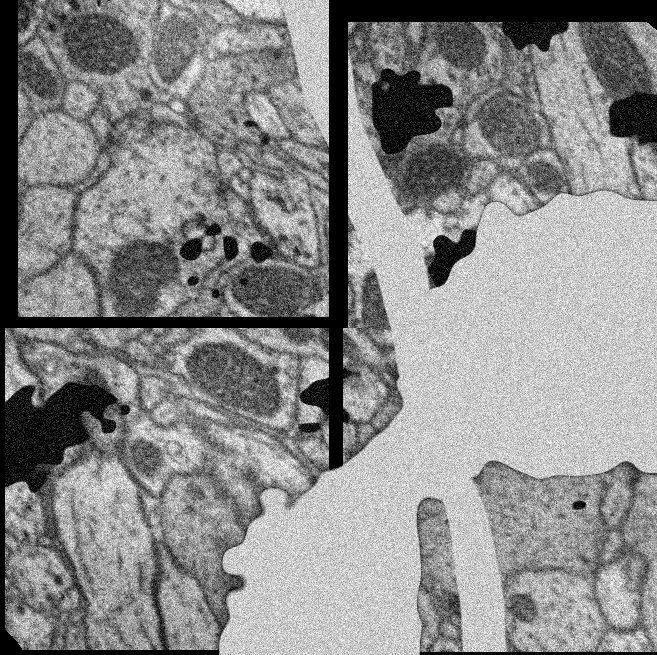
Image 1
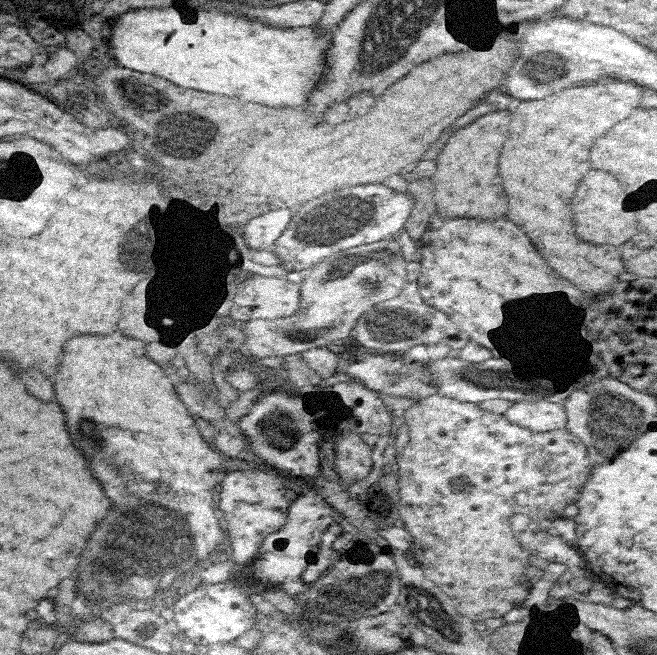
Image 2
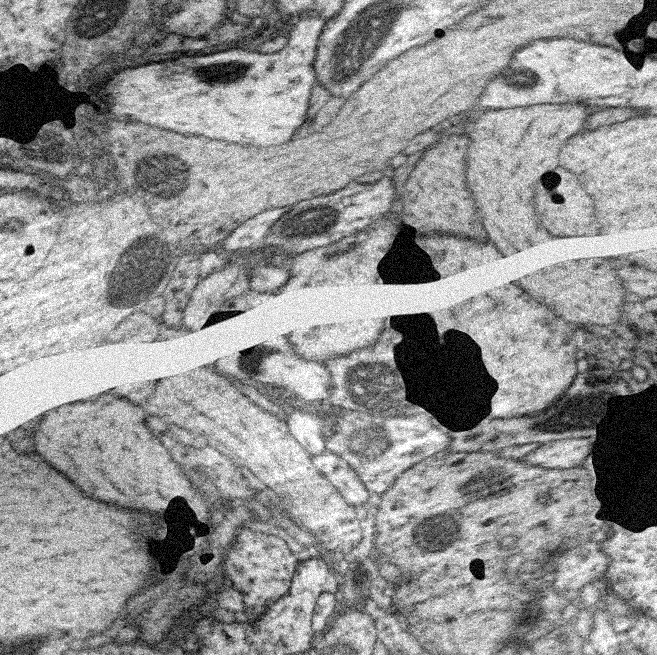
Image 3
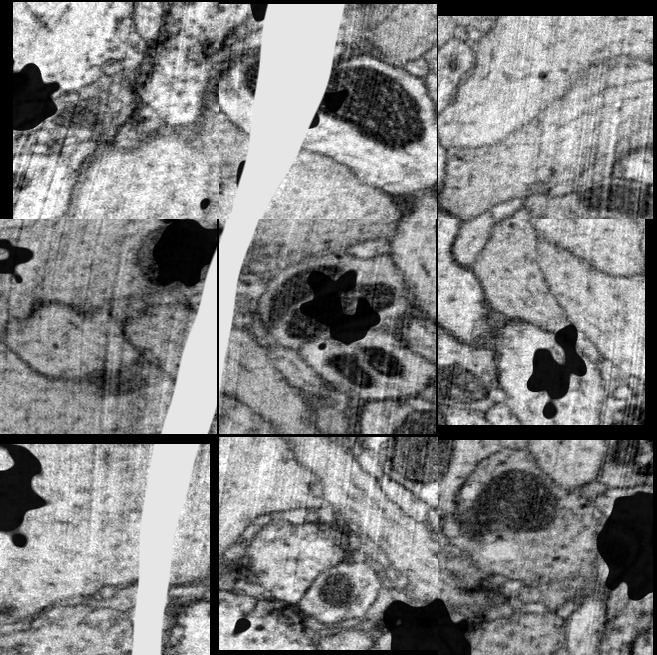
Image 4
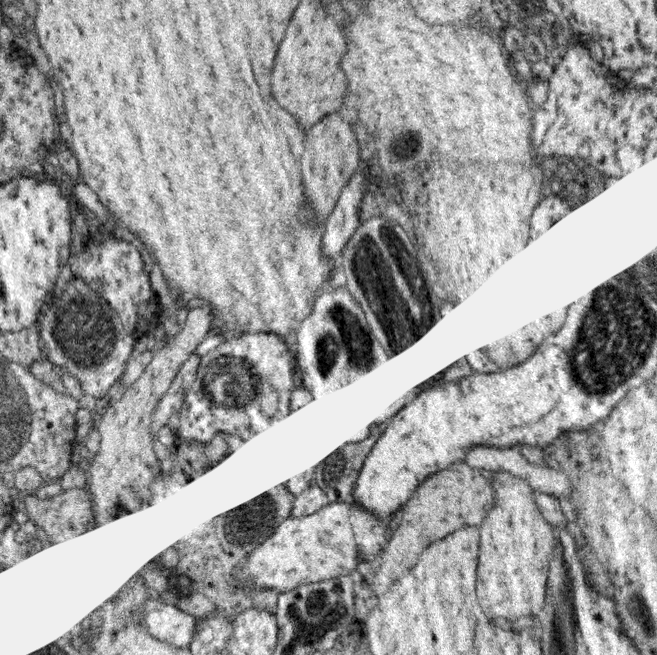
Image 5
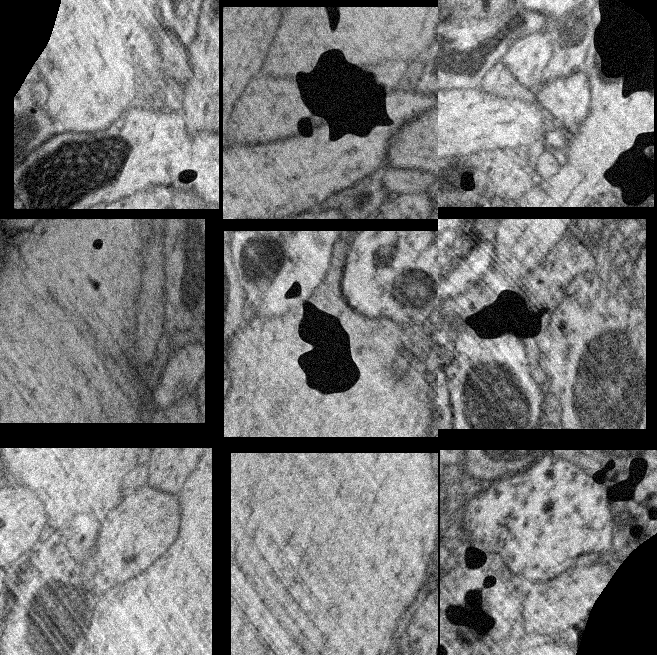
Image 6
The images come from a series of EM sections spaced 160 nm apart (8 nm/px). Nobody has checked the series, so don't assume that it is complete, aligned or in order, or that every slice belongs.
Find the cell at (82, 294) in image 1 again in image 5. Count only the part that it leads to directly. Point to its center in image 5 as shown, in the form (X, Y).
(447, 502)

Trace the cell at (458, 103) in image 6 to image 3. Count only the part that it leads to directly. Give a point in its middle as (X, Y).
(521, 360)

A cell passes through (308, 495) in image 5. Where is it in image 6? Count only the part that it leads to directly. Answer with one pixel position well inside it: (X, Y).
(398, 181)

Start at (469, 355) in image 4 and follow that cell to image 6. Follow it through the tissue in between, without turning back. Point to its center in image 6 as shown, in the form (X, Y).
(359, 201)

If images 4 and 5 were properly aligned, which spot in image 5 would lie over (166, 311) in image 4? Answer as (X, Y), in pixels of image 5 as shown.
(345, 153)

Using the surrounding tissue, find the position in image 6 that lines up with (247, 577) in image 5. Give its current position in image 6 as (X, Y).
(490, 125)

